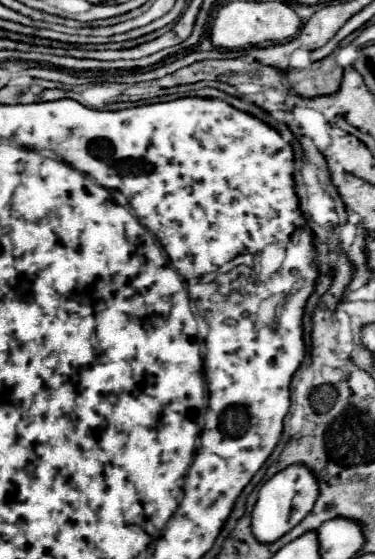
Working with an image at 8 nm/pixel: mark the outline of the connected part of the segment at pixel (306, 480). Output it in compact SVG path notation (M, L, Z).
M289 465L273 475L261 489L253 509L253 533L263 543L273 543L289 533L313 509L317 501L317 477L307 465Z

